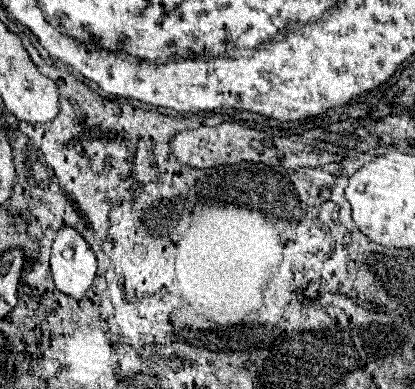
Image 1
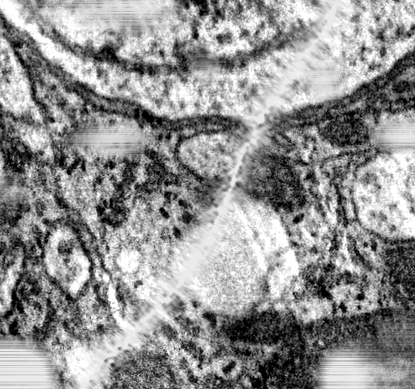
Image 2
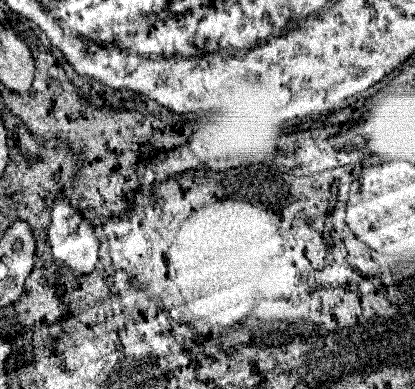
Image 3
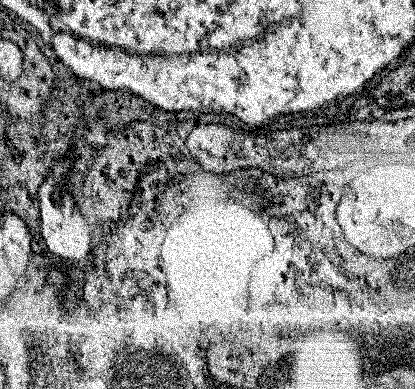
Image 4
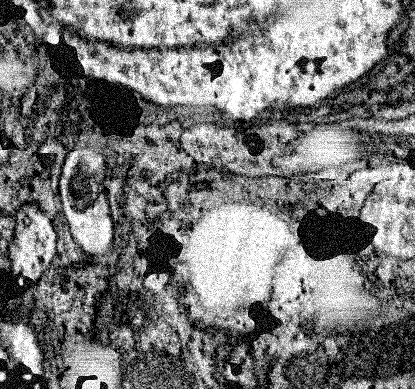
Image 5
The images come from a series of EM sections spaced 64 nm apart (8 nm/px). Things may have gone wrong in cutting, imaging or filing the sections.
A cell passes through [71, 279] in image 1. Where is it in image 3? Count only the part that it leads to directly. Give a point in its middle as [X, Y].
[72, 240]

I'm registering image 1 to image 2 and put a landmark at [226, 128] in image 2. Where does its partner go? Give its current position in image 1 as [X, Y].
[230, 119]

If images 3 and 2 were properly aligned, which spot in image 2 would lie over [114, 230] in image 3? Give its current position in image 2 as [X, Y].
[108, 238]

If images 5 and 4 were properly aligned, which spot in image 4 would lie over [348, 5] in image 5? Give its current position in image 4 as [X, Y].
[354, 7]

